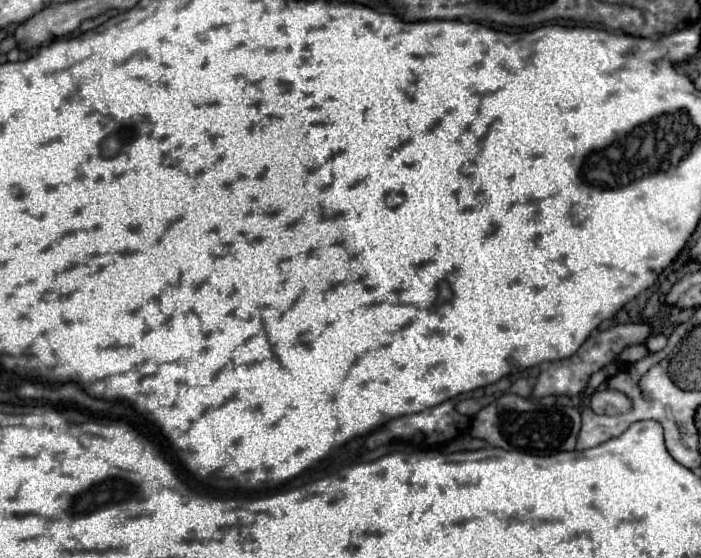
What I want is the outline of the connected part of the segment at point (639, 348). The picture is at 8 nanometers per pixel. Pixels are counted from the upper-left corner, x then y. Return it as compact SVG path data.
M636 344L636 346L628 346L618 358L620 358L622 362L626 362L626 364L634 364L634 362L646 358L648 354L650 354L650 352L648 352L648 348L646 348L644 344Z

